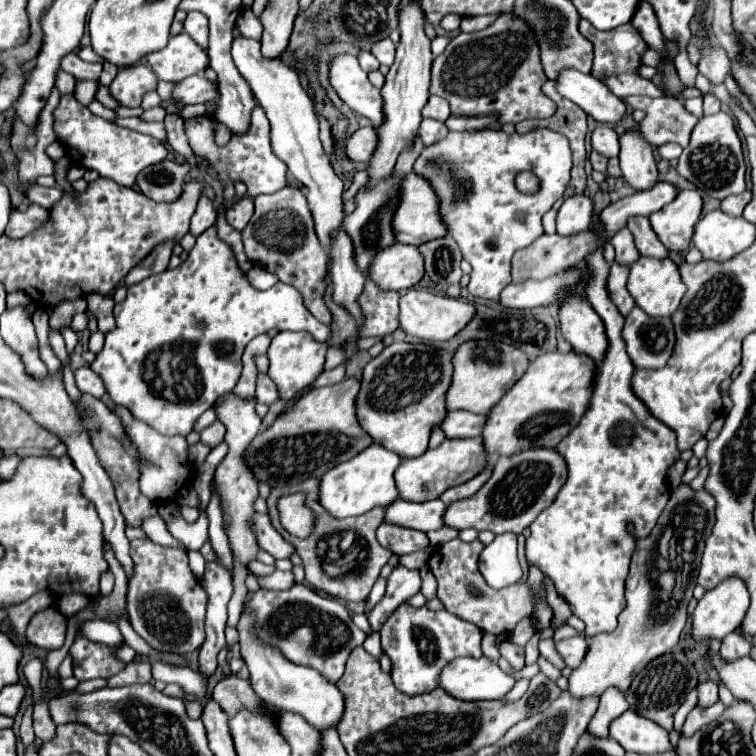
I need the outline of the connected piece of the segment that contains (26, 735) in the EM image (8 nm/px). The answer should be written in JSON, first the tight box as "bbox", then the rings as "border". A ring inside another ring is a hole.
{"bbox":[20,709,34,747],"border":[[[32,709],[24,711],[24,719],[20,725],[20,739],[28,747],[34,741],[34,729],[32,729]]]}

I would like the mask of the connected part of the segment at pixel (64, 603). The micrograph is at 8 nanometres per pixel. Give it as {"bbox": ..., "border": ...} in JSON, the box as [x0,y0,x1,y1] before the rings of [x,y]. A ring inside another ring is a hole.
{"bbox":[58,595,90,617],"border":[[[64,595],[64,597],[58,599],[58,607],[66,617],[76,615],[78,611],[86,609],[88,605],[90,605],[90,601],[88,601],[86,595]]]}

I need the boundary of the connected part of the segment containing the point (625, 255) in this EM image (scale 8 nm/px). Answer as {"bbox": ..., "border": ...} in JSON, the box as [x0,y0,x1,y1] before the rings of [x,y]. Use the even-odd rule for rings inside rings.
{"bbox":[610,227,640,263],"border":[[[622,227],[612,239],[610,239],[610,243],[614,245],[614,249],[616,249],[616,261],[618,263],[634,263],[640,255],[638,255],[638,251],[636,251],[636,247],[634,247],[634,239],[632,239],[632,233],[628,231],[628,227]]]}

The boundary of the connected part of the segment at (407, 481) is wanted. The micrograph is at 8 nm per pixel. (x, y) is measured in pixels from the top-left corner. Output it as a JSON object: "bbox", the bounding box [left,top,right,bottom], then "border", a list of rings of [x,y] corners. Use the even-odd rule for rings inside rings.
{"bbox":[394,437,488,501],"border":[[[482,437],[476,439],[444,439],[440,447],[428,449],[424,455],[414,459],[404,459],[404,463],[396,469],[394,479],[400,491],[400,497],[406,501],[430,501],[438,499],[446,489],[462,485],[484,471],[488,461],[488,453],[484,451]]]}

